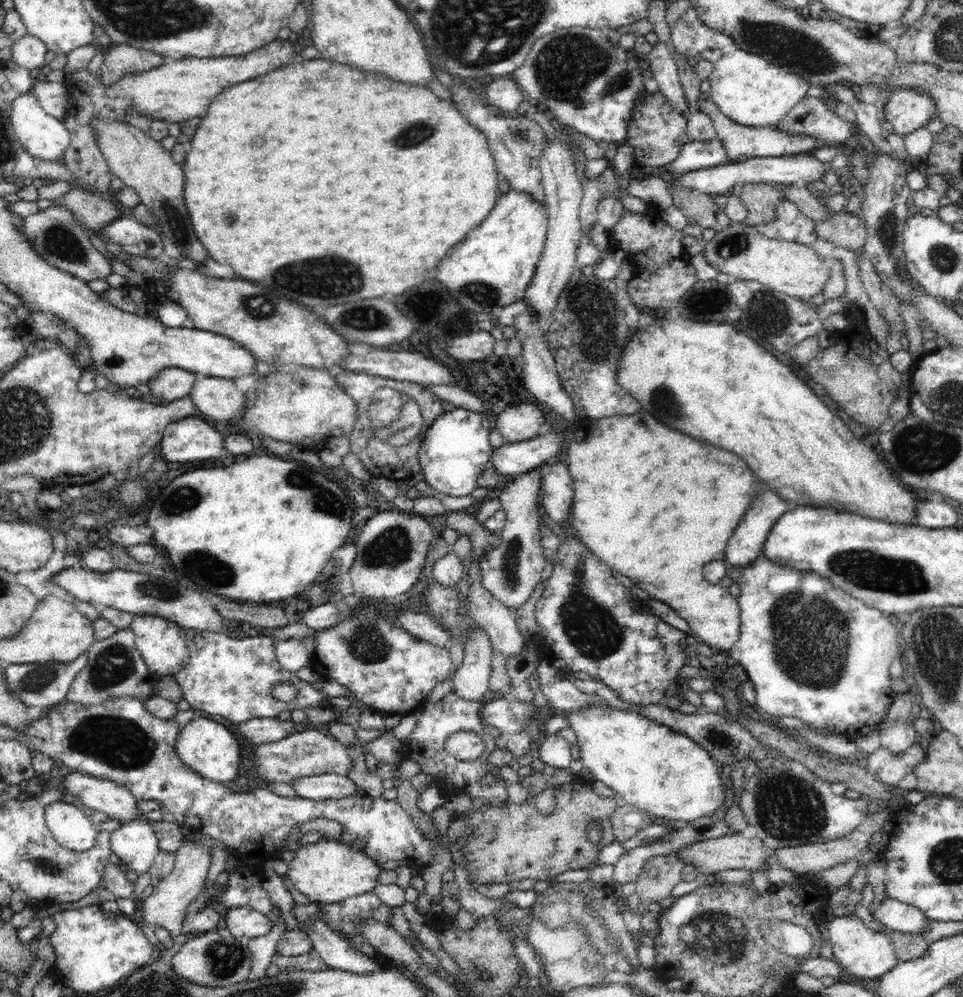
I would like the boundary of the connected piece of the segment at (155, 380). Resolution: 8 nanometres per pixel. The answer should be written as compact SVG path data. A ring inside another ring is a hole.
M164 368L147 382L151 390L149 398L161 403L180 400L189 394L195 376L181 368Z

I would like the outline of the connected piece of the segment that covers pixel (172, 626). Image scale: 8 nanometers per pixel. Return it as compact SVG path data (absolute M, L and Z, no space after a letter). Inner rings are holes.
M134 614L130 628L135 634L136 648L152 674L158 677L167 674L175 675L188 662L189 648L187 647L187 639L189 636L179 624L162 618L160 615Z

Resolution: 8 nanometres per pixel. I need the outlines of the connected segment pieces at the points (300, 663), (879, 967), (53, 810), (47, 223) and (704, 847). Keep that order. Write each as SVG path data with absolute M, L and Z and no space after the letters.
M294 638L274 640L273 645L276 658L284 672L295 674L300 668L312 667L314 654L304 647L301 640Z
M846 915L833 917L825 922L829 932L831 946L833 948L833 960L852 976L863 979L879 979L888 974L896 964L896 951L891 940L884 931L870 929L858 916Z
M52 802L44 807L44 817L59 846L82 852L98 844L97 831L88 814L75 805Z
M51 206L22 219L24 237L28 239L28 243L32 243L32 247L36 248L35 251L46 263L52 264L60 271L88 282L106 280L109 275L114 274L111 262L92 246L88 229L75 218L66 208Z
M738 833L704 840L703 842L694 842L684 848L672 850L680 857L685 864L693 864L702 874L715 874L721 870L765 870L768 859L774 859L774 855L766 856L762 851L764 844L760 839L744 839Z

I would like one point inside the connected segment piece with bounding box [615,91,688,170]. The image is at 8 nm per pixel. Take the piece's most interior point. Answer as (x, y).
(657, 132)

